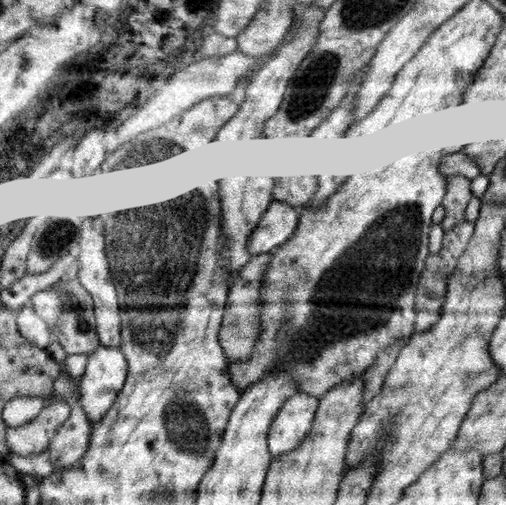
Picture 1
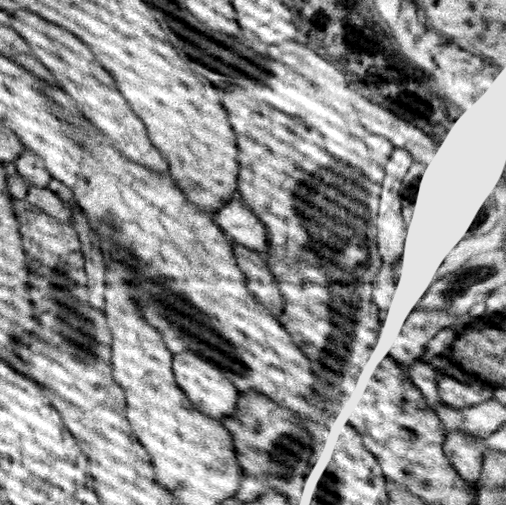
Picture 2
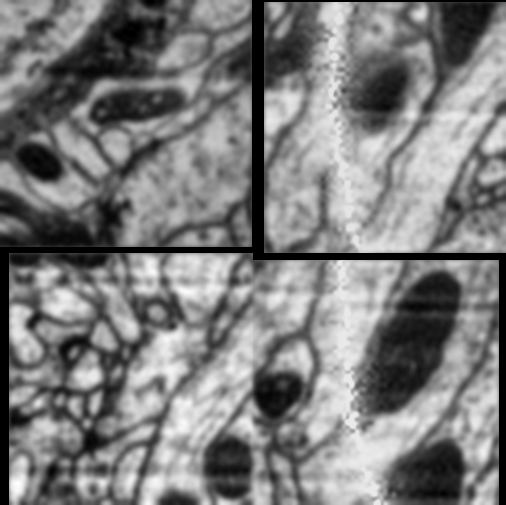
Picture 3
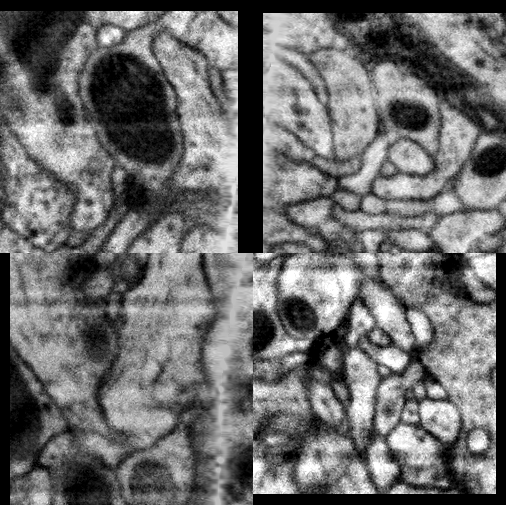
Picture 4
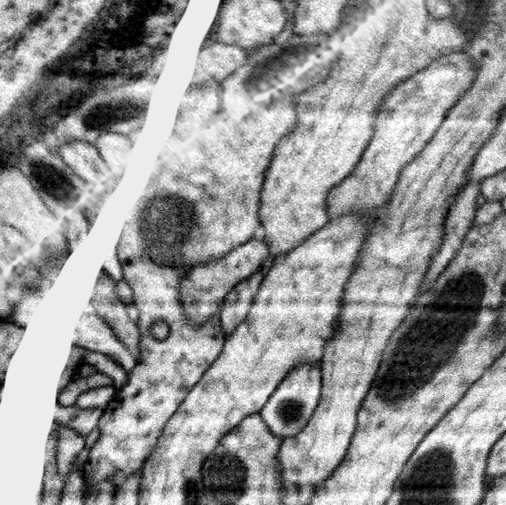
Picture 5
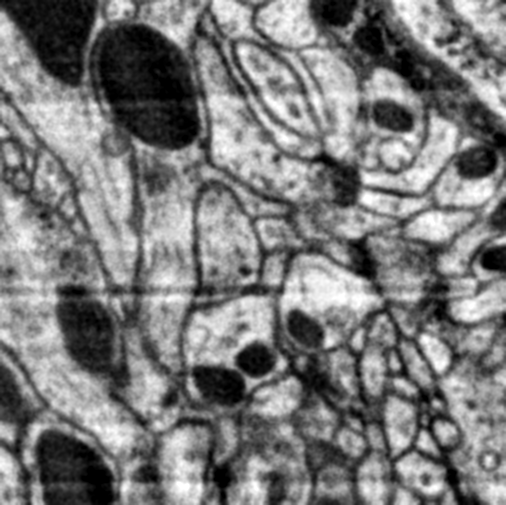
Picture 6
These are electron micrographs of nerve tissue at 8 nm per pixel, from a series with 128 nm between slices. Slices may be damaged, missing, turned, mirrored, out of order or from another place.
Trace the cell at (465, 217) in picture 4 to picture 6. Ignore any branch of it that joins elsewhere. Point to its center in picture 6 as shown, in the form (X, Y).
(436, 226)

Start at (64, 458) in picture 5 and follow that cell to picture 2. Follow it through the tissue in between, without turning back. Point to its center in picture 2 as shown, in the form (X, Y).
(489, 416)

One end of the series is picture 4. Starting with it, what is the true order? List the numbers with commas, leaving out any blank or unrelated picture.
4, 6, 3, 5, 2, 1

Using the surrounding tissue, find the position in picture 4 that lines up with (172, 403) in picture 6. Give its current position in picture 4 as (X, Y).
(181, 414)

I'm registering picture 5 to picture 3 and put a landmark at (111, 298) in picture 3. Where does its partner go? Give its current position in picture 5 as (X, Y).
(116, 320)

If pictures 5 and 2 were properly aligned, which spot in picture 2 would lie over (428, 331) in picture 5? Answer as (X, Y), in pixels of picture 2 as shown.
(78, 310)

